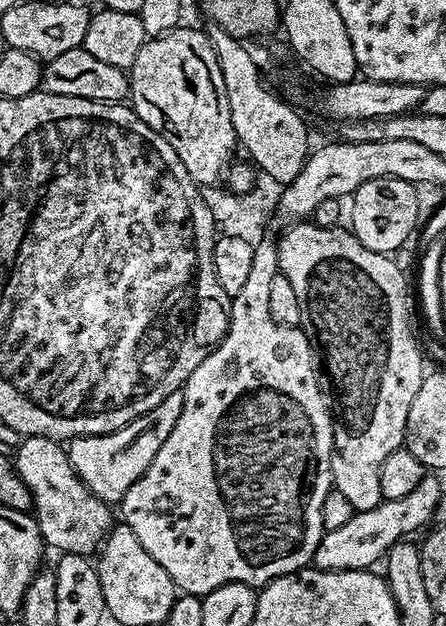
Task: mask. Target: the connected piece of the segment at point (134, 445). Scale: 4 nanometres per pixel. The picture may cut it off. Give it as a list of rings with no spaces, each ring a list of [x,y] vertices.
[[[183,390],[170,393],[166,401],[158,401],[154,409],[131,419],[122,429],[111,431],[105,435],[86,435],[71,440],[67,444],[68,459],[74,465],[81,481],[109,505],[119,504],[126,497],[126,489],[150,469],[150,461],[158,457],[158,449],[162,449],[162,441],[170,437],[174,425],[178,425],[178,417],[182,417]]]

